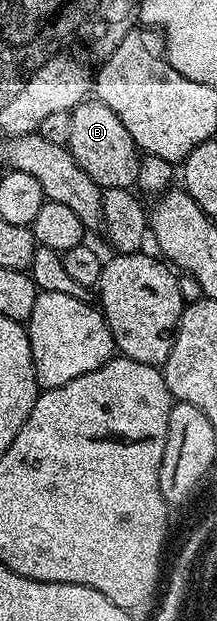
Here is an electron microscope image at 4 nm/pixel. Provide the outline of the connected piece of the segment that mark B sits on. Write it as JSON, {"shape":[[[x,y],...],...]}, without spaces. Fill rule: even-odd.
{"shape":[[[88,97],[75,106],[71,112],[69,125],[69,141],[66,148],[81,167],[93,179],[99,188],[104,187],[135,187],[137,169],[141,152],[129,136],[125,125],[117,117],[113,109],[94,97]]]}

